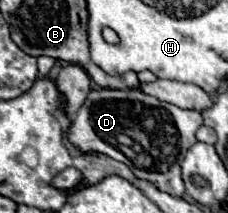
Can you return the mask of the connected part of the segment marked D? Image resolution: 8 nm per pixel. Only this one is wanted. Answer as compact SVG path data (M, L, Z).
M93 89L87 95L81 109L75 113L75 117L71 117L67 139L83 153L103 153L115 161L125 163L137 179L153 183L159 191L169 193L173 197L183 197L185 185L181 179L181 163L189 147L197 143L195 133L201 125L203 125L203 117L195 109L181 109L177 105L159 101L135 89Z

